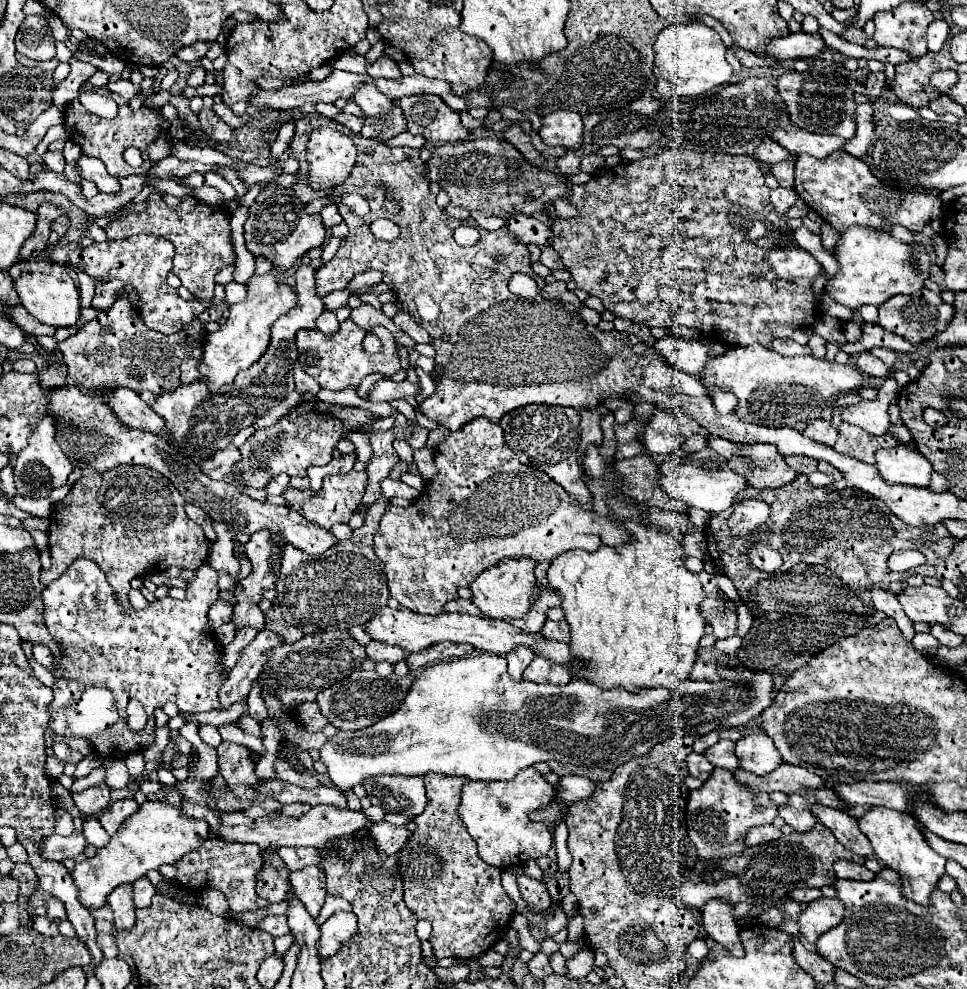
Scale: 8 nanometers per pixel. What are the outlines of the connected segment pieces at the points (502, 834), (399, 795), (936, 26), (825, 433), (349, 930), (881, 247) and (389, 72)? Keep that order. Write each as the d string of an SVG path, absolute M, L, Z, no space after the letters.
M534 768L520 770L508 782L500 782L500 780L498 782L466 782L464 788L462 788L462 802L460 802L458 814L460 814L462 822L466 824L470 836L476 840L480 858L484 862L488 862L490 866L496 866L500 870L506 870L510 866L524 864L526 860L536 860L540 856L546 856L548 850L550 850L550 846L552 846L552 834L550 834L548 826L544 826L540 822L532 822L528 818L528 812L532 812L536 808L548 806L548 802L552 800L552 792L554 792L552 786Z
M378 776L376 780L368 780L364 788L374 806L382 806L392 814L414 818L428 804L424 776Z
M932 20L932 24L928 26L928 34L926 34L928 50L930 52L940 52L946 38L948 38L948 24L944 20Z
M822 418L812 420L812 422L806 426L806 430L802 430L802 434L804 434L806 438L814 440L814 442L824 444L824 446L834 446L834 444L836 444L836 438L838 438L838 430L836 430L830 422L826 422L826 420L822 420Z
M336 912L320 926L320 938L316 942L318 956L328 958L336 954L352 934L356 934L356 916L352 916L352 912Z
M848 228L834 246L834 258L840 264L840 272L826 282L826 292L838 304L860 310L864 304L880 306L896 294L914 294L924 288L930 274L930 246L904 244L886 232L874 228Z
M382 56L382 58L378 58L374 64L370 64L370 66L368 66L368 74L370 74L372 78L396 78L396 80L402 78L396 62L390 60L390 58L386 58L386 56Z

